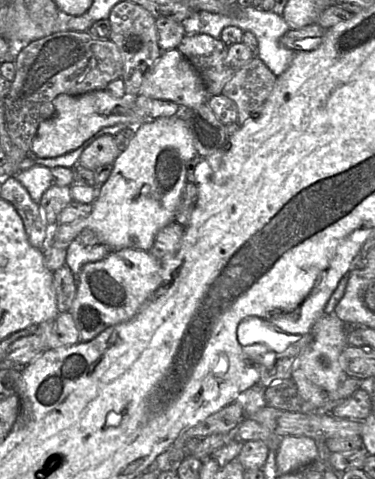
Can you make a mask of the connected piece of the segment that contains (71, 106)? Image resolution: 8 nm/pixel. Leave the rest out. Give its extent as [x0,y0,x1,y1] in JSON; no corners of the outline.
[31,90,154,158]

